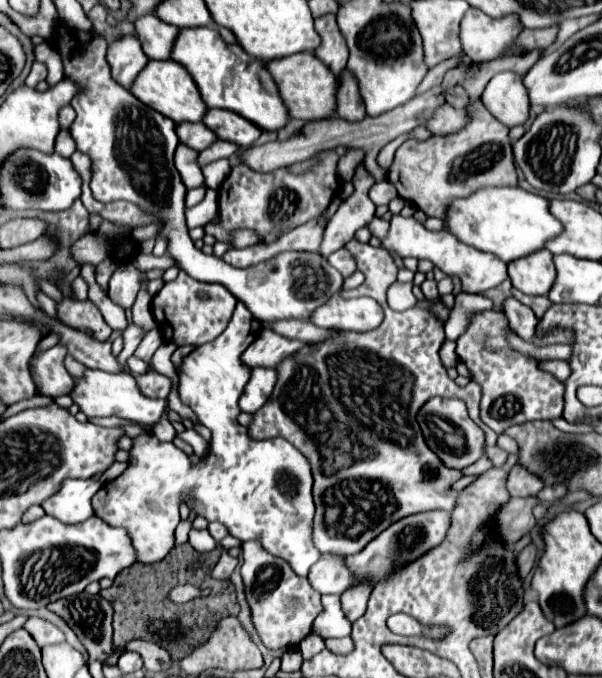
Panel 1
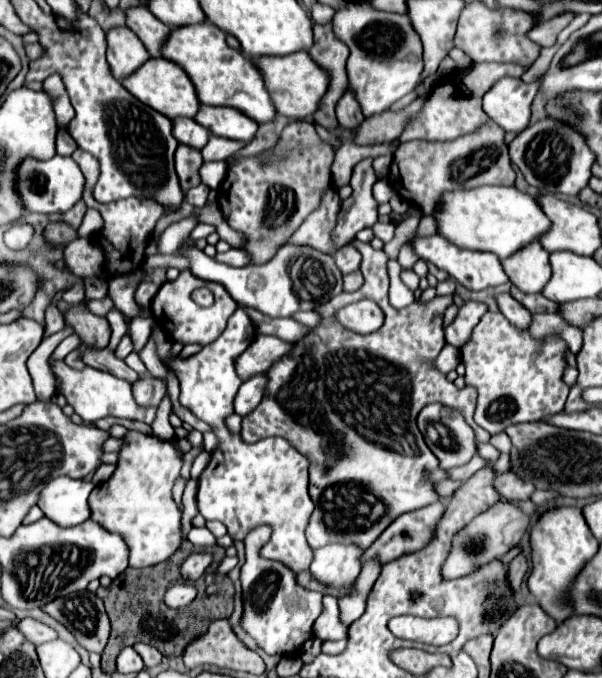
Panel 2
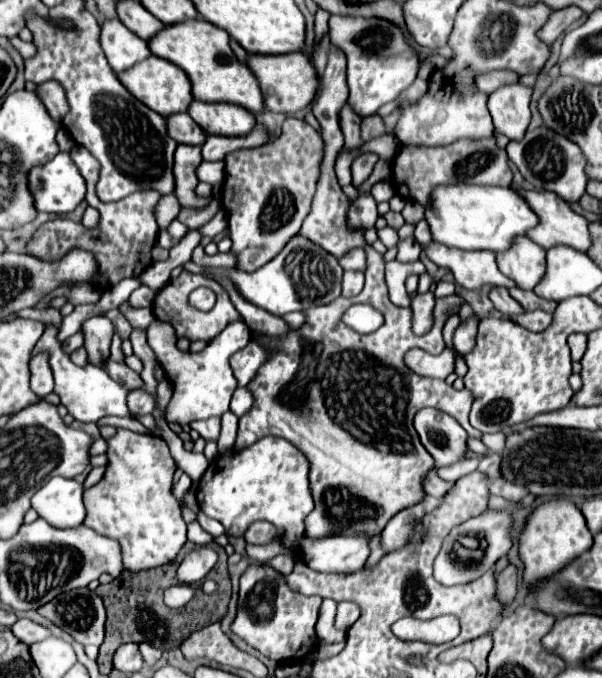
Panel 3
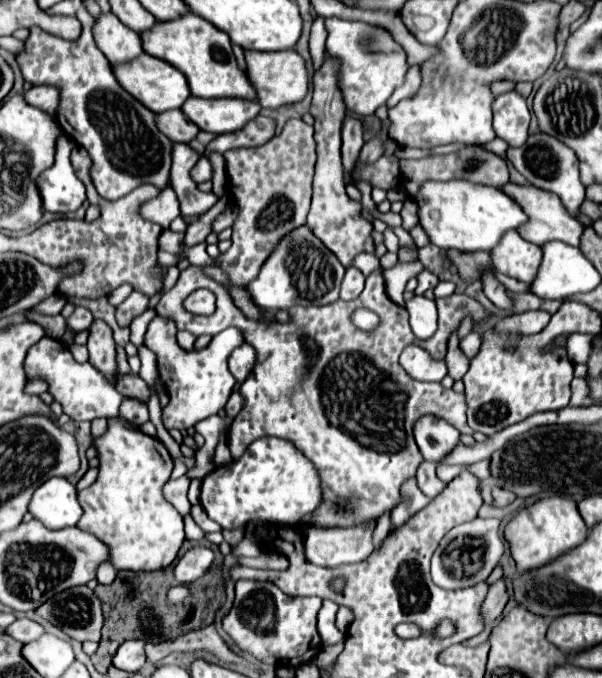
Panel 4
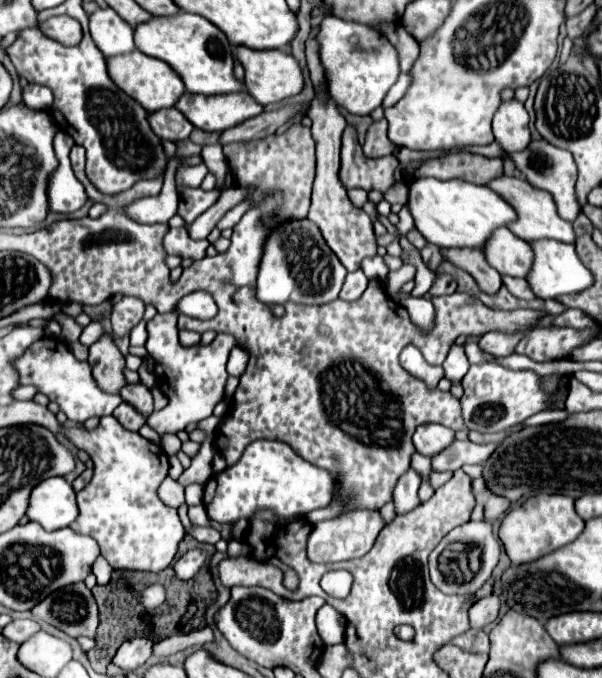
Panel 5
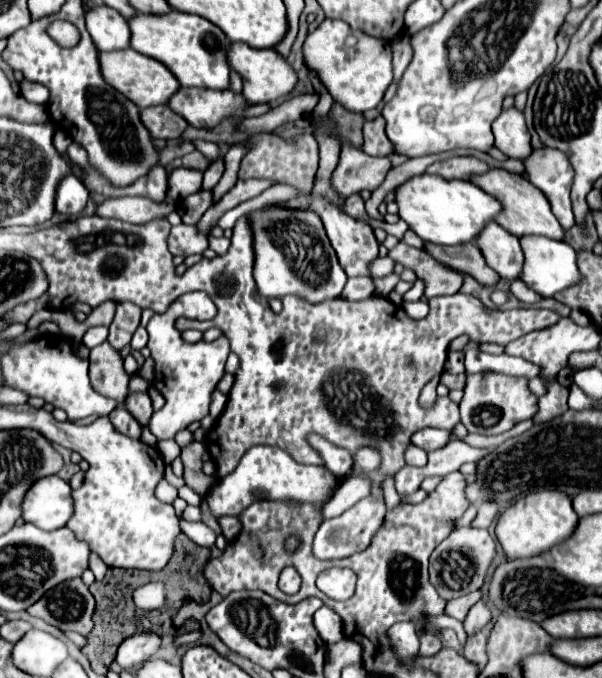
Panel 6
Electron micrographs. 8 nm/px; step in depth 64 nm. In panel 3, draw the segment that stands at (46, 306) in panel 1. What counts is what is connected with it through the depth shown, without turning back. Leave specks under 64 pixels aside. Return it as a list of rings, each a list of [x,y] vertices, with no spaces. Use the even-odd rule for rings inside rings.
[[[48,324],[42,338],[38,340],[34,354],[48,350],[50,352],[50,368],[54,374],[54,392],[60,396],[60,402],[68,408],[68,412],[78,420],[78,422],[98,422],[102,416],[128,416],[128,418],[138,418],[148,430],[154,428],[154,416],[152,414],[144,414],[144,416],[136,416],[134,412],[130,412],[128,408],[128,388],[116,380],[112,380],[108,376],[108,372],[104,372],[104,368],[94,366],[94,364],[86,364],[84,368],[76,366],[70,362],[68,354],[62,352],[62,344],[56,340],[56,332],[58,328],[54,324]]]

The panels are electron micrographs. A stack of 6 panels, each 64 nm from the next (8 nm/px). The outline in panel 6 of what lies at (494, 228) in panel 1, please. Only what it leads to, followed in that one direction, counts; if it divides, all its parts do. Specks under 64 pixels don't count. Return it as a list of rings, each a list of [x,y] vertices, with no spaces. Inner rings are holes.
[[[420,174],[398,186],[396,204],[400,208],[400,218],[424,240],[442,246],[458,246],[476,242],[486,224],[494,222],[502,212],[502,204],[478,188],[472,182],[464,180],[444,180],[440,176]]]

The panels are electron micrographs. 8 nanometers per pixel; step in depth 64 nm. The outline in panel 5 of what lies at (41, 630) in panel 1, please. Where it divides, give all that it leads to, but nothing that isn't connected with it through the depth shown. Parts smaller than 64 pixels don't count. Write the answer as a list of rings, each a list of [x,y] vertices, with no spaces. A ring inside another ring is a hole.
[[[12,620],[4,630],[2,634],[8,638],[8,640],[14,640],[18,644],[26,642],[30,636],[34,636],[36,632],[40,632],[40,624],[36,620]]]

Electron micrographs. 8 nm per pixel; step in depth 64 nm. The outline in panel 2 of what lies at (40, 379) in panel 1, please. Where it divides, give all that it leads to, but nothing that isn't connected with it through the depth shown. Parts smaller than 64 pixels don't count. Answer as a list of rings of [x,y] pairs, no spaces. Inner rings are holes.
[[[73,333],[58,344],[58,348],[52,352],[48,364],[52,364],[52,360],[56,362],[56,360],[64,359],[64,356],[68,355],[72,350],[74,350],[74,348],[76,348],[76,344],[80,344],[80,338],[78,338],[76,333]]]

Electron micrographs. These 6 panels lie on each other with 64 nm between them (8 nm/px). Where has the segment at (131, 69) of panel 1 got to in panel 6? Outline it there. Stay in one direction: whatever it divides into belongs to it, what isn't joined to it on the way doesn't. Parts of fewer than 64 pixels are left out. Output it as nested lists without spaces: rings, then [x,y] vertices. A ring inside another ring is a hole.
[[[96,6],[86,12],[86,28],[100,52],[130,48],[130,26],[110,6]]]

